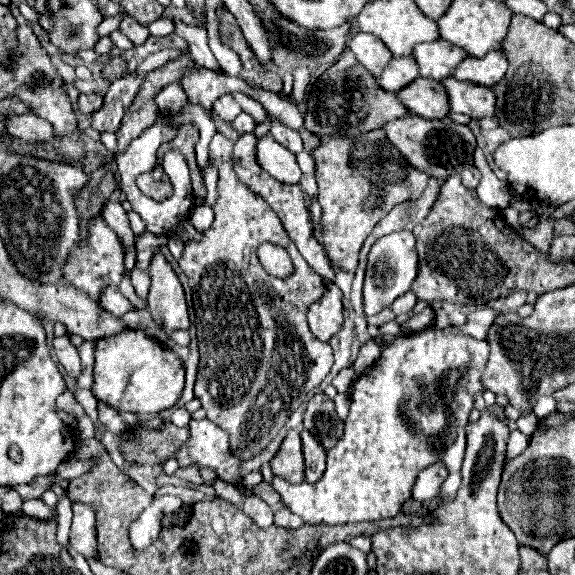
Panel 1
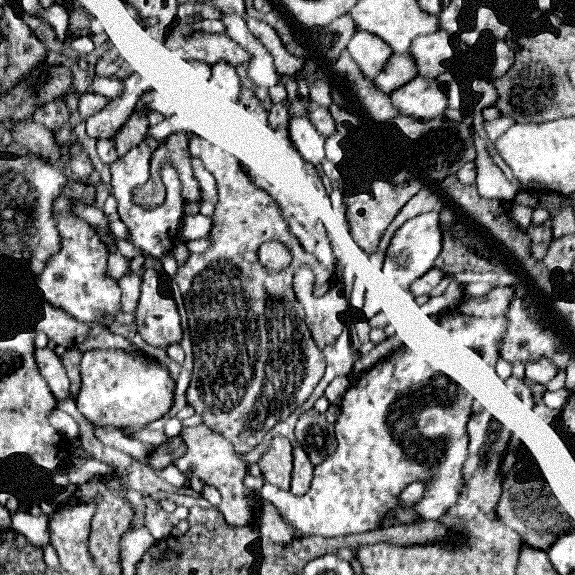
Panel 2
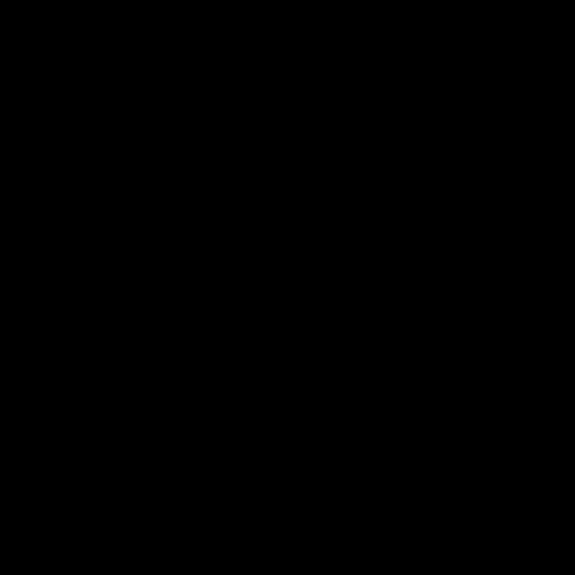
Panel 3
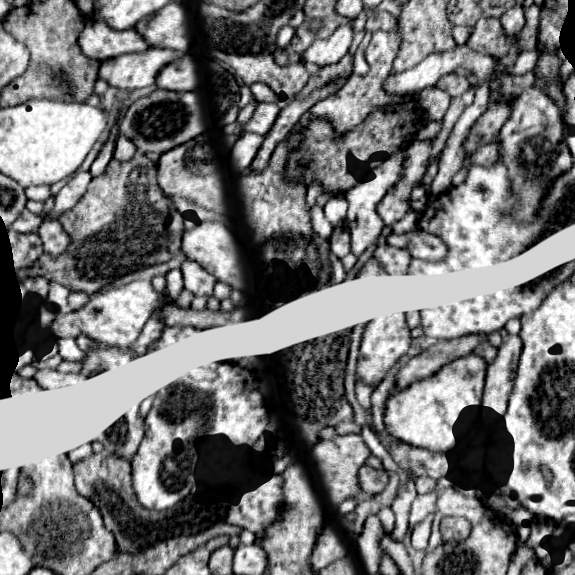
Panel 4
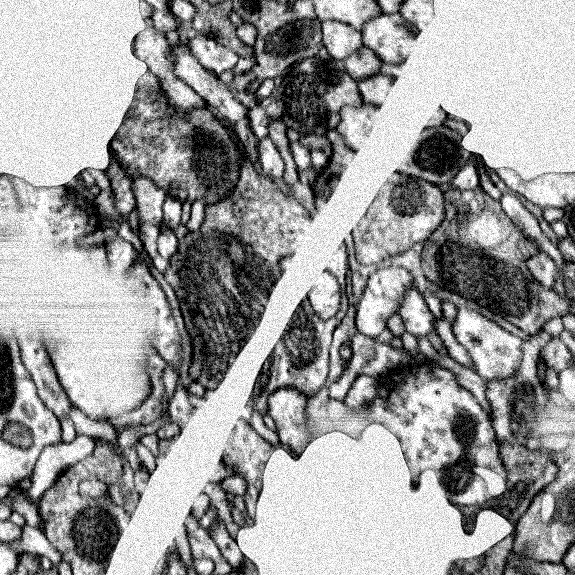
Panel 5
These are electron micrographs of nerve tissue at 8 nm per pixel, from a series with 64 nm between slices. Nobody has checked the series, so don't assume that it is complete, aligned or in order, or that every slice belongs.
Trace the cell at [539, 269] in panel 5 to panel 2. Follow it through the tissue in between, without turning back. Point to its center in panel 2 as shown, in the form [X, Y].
[540, 238]

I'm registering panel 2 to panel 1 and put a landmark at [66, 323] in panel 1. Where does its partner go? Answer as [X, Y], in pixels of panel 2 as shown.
[51, 338]

